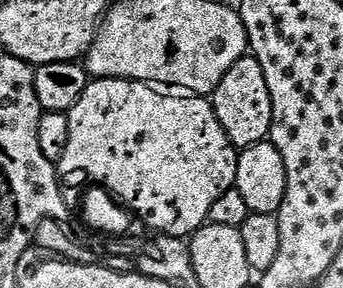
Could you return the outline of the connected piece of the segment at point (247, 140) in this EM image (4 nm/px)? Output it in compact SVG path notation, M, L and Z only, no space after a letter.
M248 54L242 56L221 78L217 90L210 97L215 107L217 118L231 139L236 149L242 150L254 144L264 143L271 134L273 118L273 102L269 98L269 86L265 82L265 70L261 70L261 62Z

